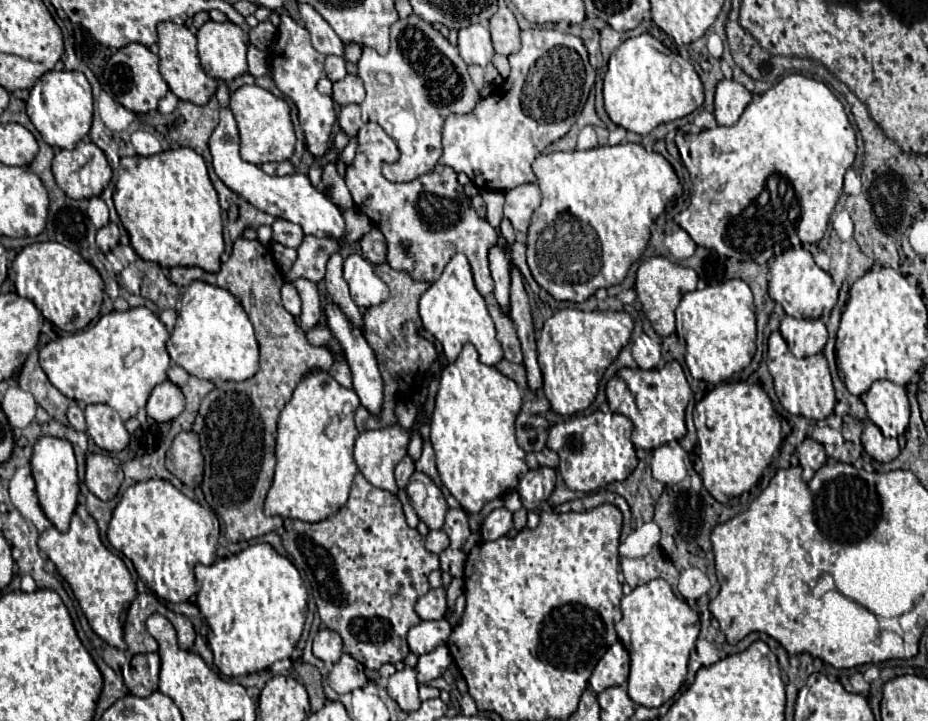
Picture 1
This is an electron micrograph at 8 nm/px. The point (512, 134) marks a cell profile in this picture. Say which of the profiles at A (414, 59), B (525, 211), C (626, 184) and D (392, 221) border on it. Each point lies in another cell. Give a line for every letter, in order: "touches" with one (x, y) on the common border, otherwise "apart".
A: touches (443, 123)
B: touches (522, 184)
C: touches (532, 168)
D: touches (449, 166)

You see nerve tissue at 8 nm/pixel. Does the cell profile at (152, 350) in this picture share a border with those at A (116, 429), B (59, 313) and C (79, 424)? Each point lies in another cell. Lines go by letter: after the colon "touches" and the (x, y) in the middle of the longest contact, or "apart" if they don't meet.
A: touches (110, 407)
B: touches (74, 331)
C: touches (77, 403)

